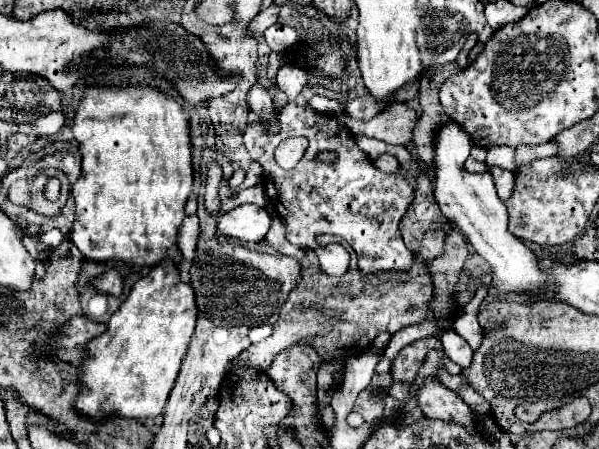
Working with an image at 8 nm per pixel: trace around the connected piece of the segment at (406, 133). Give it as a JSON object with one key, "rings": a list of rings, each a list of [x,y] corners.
{"rings":[[[391,103],[373,119],[353,119],[349,115],[341,115],[339,121],[353,135],[367,135],[375,139],[383,139],[391,145],[405,145],[411,141],[411,131],[417,123],[415,109],[405,103]]]}

